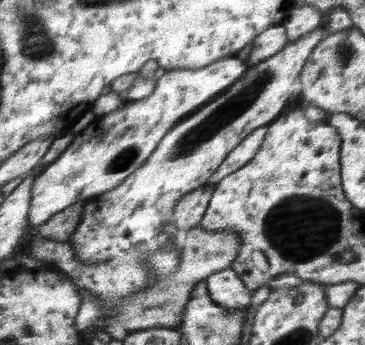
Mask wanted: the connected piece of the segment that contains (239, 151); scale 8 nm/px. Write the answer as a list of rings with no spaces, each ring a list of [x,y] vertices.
[[[267,126],[257,128],[251,135],[245,137],[243,143],[237,145],[232,152],[229,152],[224,163],[213,172],[211,179],[207,182],[209,186],[215,186],[224,180],[224,177],[231,175],[233,172],[239,171],[245,164],[249,163],[260,151],[261,143],[267,135]]]

